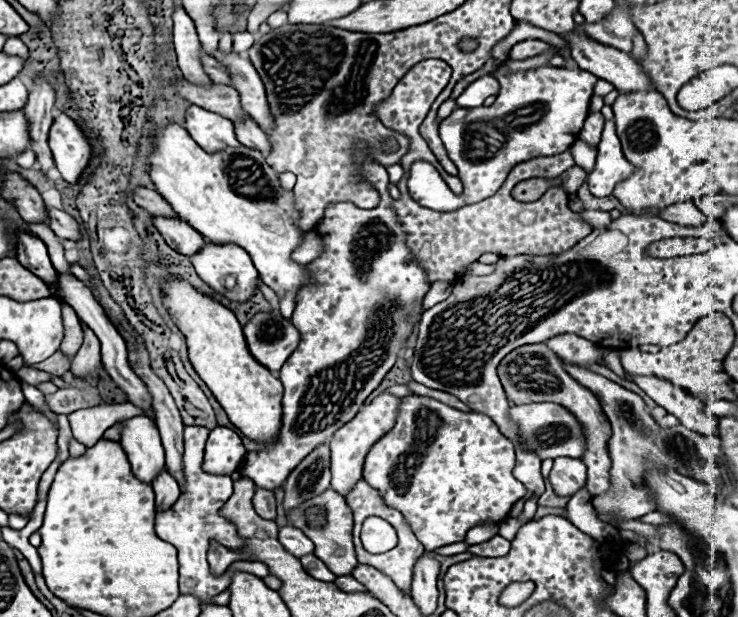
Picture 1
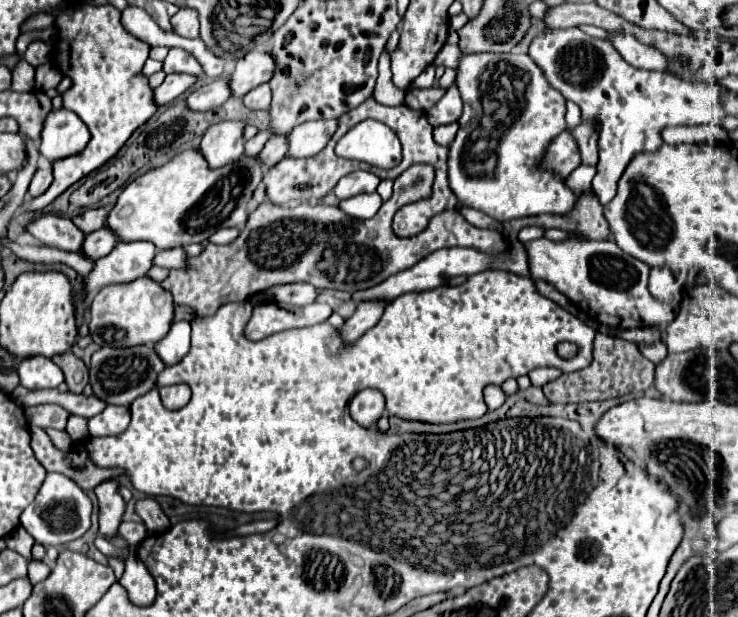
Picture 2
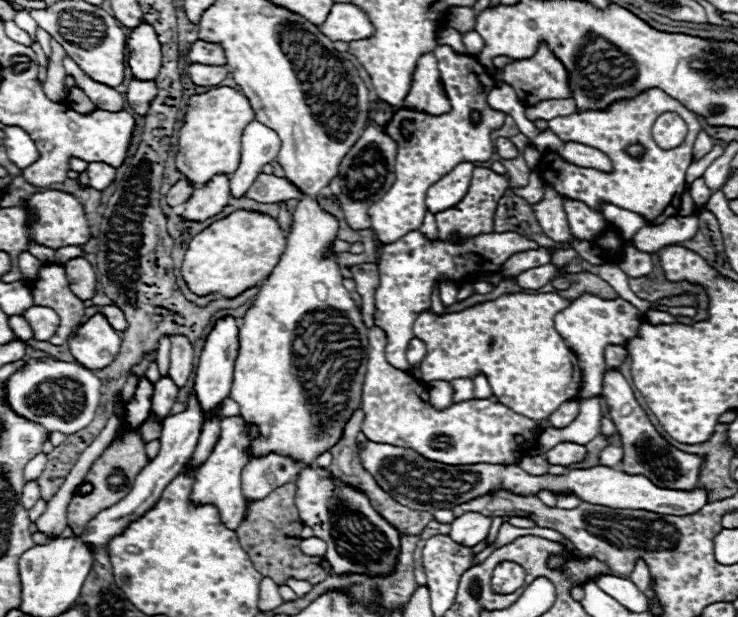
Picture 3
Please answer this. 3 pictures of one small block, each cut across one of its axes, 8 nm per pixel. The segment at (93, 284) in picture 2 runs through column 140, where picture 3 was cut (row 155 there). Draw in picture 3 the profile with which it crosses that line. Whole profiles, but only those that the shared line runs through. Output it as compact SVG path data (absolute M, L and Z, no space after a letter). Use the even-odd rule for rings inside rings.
M250 122L244 128L242 136L240 170L230 176L230 196L242 198L248 192L248 186L262 172L264 164L270 164L280 150L280 138L268 126Z

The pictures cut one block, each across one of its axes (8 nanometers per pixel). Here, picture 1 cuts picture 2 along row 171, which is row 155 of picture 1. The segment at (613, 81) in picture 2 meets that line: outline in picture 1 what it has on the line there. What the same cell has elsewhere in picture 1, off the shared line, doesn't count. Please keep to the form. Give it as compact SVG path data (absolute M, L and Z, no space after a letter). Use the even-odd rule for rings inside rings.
M612 120L604 124L602 142L598 144L598 156L596 156L596 168L588 176L588 186L594 196L610 196L614 186L628 176L632 176L636 170L634 164L630 164L624 154L620 140L616 136L616 126Z

